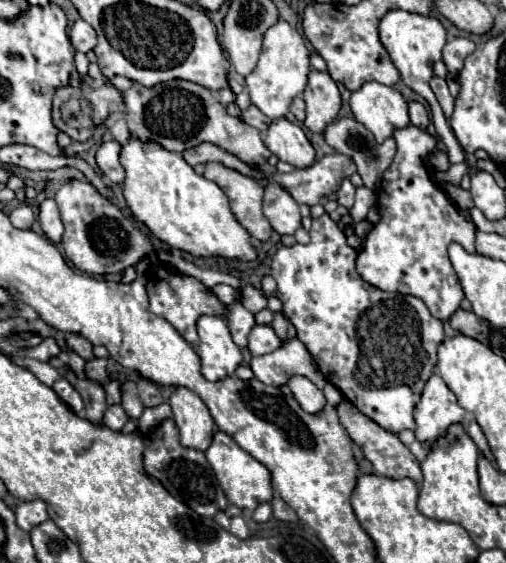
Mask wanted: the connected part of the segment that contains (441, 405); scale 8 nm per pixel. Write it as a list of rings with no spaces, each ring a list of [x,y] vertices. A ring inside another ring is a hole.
[[[433,374],[421,394],[421,402],[413,410],[415,438],[421,442],[425,454],[433,444],[445,436],[449,426],[465,422],[465,410],[457,404],[455,394],[447,388],[439,374]]]

